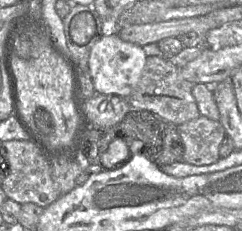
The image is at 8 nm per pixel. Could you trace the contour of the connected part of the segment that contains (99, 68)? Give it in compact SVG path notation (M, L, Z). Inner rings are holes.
M118 34L103 35L92 47L89 58L96 93L128 98L141 79L147 58L144 47L126 42Z

